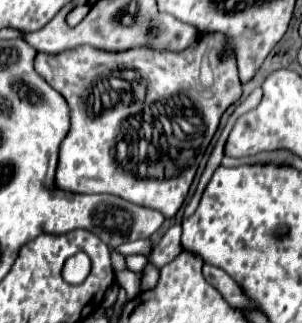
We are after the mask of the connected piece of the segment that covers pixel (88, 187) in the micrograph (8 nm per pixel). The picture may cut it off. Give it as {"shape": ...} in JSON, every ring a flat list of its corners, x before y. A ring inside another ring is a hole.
{"shape":[[213,33,213,35,201,37,189,49,185,49,181,53,169,53,169,51,167,53,157,53,157,51,151,51,151,49,133,49,133,51,123,51,123,53,105,53,105,51,97,51,93,47,79,47,79,49,73,49,73,51,61,53,61,55,37,53,35,61,33,61,35,71,53,89,57,89,69,101,69,109,71,109,71,129,69,129,69,133,65,137,65,143,61,143,61,151,59,151,59,167,57,167,57,177,55,177,57,187,61,187,63,191,71,191,71,193,111,193,111,195,119,195,119,197,129,199,135,205,157,209,165,217,173,217,179,211,179,207,183,205,183,201,185,201,185,197,189,193,189,187,191,187,193,177,197,173,197,167,199,167,199,163,203,159,203,153,209,147,209,143,211,143,211,139,213,139,213,135,215,135,215,131,219,127,221,115,225,113,225,109,231,103,235,103,241,97,241,81,239,81,239,75,237,75,235,59,231,55,227,59,223,59,223,61,219,59,223,45,225,45,225,37,221,33],[207,53,209,53,209,85,205,89,205,85,201,83,201,65,203,65,203,59,207,57],[125,87,133,87,133,95,125,93]]}

